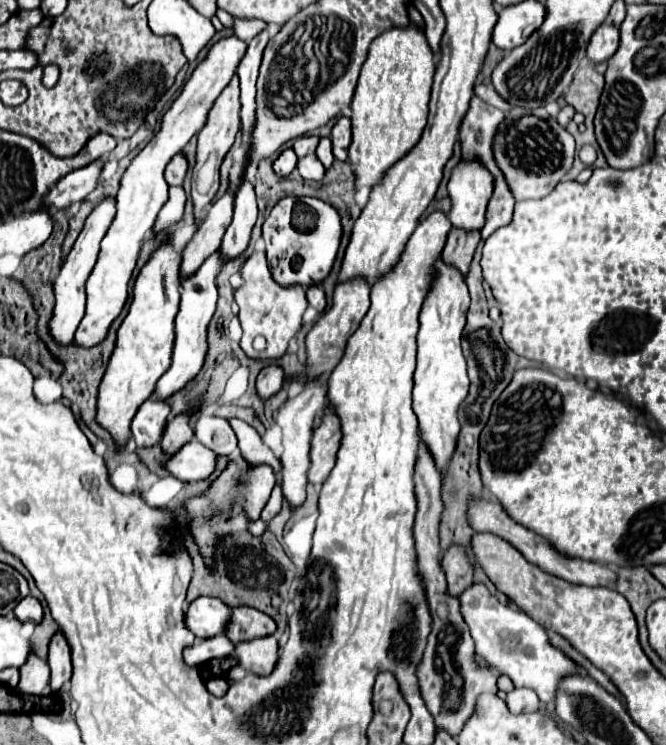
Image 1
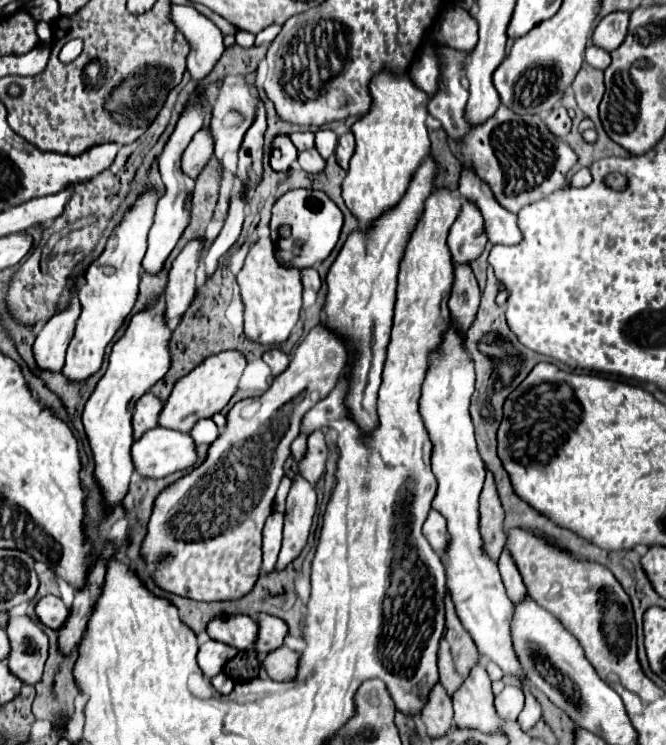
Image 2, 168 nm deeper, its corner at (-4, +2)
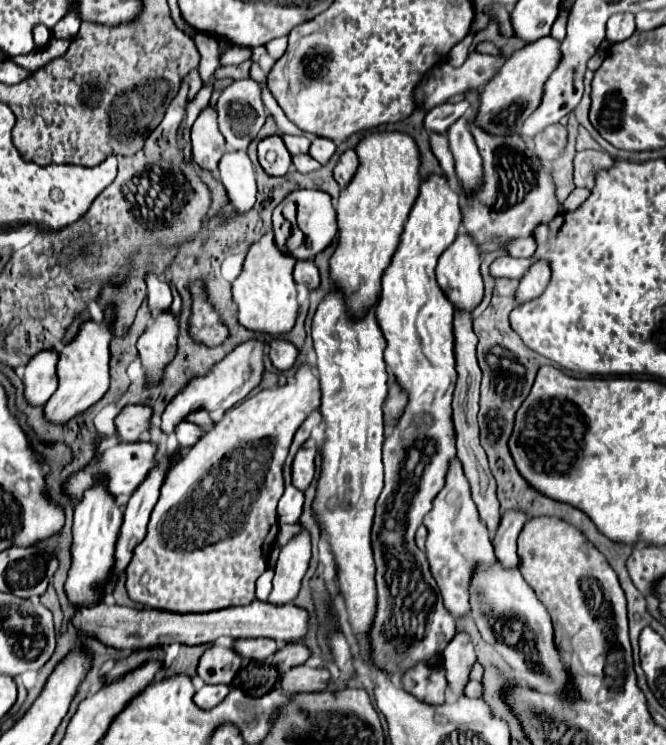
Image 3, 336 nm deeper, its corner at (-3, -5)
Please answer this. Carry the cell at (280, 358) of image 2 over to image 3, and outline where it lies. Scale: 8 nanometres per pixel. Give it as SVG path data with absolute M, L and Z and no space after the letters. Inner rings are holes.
M273 339L269 343L271 351L269 351L269 357L273 361L273 365L281 371L287 371L293 367L293 363L297 361L297 355L299 355L299 349L291 343L291 341L285 341L285 339Z

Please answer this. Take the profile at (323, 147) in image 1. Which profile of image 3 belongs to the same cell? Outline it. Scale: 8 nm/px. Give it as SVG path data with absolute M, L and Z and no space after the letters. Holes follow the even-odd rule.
M313 139L311 141L311 149L309 149L309 155L313 157L313 159L317 159L321 165L325 165L329 159L331 159L331 155L335 153L335 143L333 141L329 141L329 139Z

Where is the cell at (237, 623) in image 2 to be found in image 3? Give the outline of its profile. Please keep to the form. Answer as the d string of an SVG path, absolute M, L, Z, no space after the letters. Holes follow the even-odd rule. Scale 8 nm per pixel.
M237 639L235 651L251 661L267 661L277 653L279 645L273 639Z

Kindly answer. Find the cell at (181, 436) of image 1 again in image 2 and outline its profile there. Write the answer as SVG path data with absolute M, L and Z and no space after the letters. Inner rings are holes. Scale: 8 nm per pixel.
M222 352L216 356L210 356L194 368L194 372L186 374L172 390L170 400L164 404L164 410L160 412L160 426L170 428L170 430L180 430L180 432L190 432L196 420L200 418L212 418L216 412L220 412L232 394L238 388L238 380L246 368L246 358L240 352Z

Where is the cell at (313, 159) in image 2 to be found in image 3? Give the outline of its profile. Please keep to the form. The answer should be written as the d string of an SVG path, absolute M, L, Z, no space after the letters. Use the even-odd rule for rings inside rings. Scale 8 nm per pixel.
M295 155L293 157L293 165L299 173L309 173L309 171L315 171L317 167L321 167L311 155Z

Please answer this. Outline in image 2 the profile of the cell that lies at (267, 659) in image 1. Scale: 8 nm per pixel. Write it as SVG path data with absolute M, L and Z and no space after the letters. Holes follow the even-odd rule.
M280 646L262 660L262 668L272 680L278 680L278 682L292 680L298 668L298 654L288 646Z

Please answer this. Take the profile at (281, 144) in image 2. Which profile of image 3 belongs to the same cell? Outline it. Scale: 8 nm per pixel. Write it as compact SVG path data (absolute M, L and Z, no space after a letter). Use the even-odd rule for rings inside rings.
M271 135L271 137L261 139L257 153L259 153L259 163L267 175L281 177L291 167L291 155L289 155L285 143L281 143L279 135Z

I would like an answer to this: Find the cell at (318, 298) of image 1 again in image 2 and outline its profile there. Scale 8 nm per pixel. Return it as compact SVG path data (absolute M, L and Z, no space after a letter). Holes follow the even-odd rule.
M306 268L306 270L302 270L302 284L304 284L304 288L308 288L308 290L314 290L314 292L320 290L322 282L320 282L320 276L318 276L316 268Z

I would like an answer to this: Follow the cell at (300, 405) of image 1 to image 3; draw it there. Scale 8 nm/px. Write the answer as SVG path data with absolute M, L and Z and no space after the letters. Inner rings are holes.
M301 531L301 535L297 535L285 547L281 547L281 555L273 577L273 591L267 603L279 607L291 603L297 597L301 589L301 579L309 567L309 559L311 559L309 533Z

